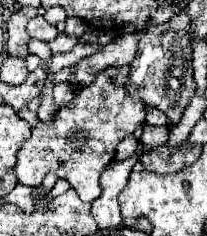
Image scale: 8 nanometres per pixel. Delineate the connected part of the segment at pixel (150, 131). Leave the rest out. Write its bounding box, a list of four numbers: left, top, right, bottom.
[142,124,168,148]

